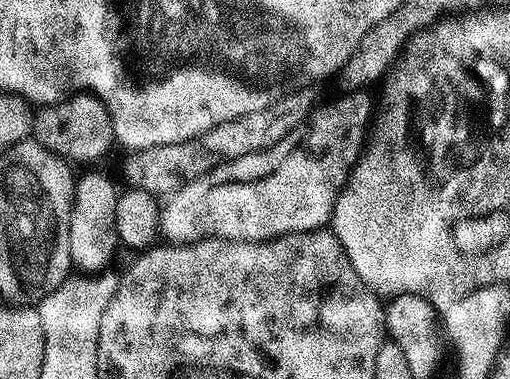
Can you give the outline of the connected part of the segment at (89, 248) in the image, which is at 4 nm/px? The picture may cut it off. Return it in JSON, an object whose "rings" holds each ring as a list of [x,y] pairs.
{"rings":[[[87,172],[75,182],[75,197],[69,218],[69,254],[80,273],[103,274],[108,271],[115,248],[120,247],[117,234],[117,198],[120,189],[99,172]]]}

